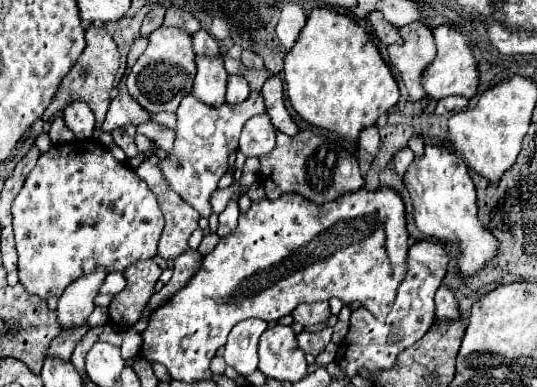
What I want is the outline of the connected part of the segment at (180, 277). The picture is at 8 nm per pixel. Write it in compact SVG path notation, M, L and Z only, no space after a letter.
M186 250L184 254L180 254L174 260L173 274L170 282L160 292L153 294L148 308L144 308L142 311L142 316L152 311L152 308L158 308L160 304L164 304L170 296L173 296L174 292L184 288L188 280L190 280L190 276L194 276L194 272L198 272L198 264L200 262L202 262L202 254L196 252L196 250Z

